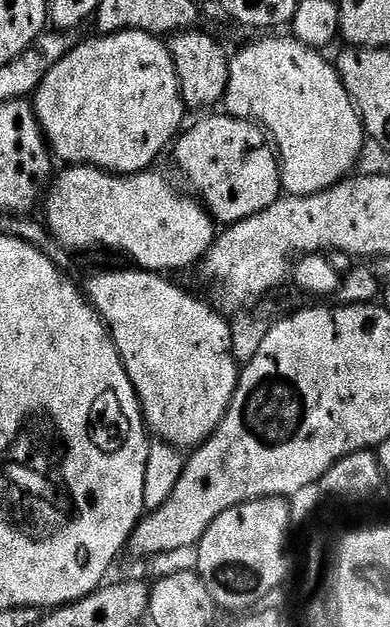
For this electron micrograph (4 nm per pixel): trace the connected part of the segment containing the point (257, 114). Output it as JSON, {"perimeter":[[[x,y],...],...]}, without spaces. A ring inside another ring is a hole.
{"perimeter":[[[271,36],[260,37],[263,38],[260,42],[255,42],[252,46],[245,47],[236,58],[234,55],[230,59],[229,84],[227,85],[227,95],[223,98],[222,105],[230,117],[254,120],[269,135],[270,141],[277,151],[277,157],[279,159],[279,181],[284,195],[296,198],[297,196],[316,194],[322,190],[329,189],[331,186],[336,186],[338,182],[342,182],[344,178],[348,177],[356,169],[354,166],[358,164],[359,157],[363,154],[363,142],[365,143],[363,122],[359,119],[359,112],[351,102],[351,97],[345,88],[345,84],[339,79],[338,70],[335,69],[330,61],[326,62],[323,59],[324,55],[320,51],[301,44],[293,36],[286,36],[287,38],[267,37]]]}

